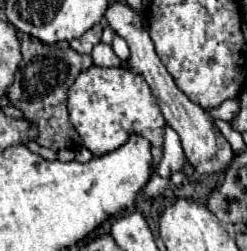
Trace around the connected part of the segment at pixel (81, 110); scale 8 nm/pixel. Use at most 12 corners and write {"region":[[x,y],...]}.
{"region":[[92,65],[68,91],[94,157],[146,137],[162,159],[166,121],[142,75]]}

